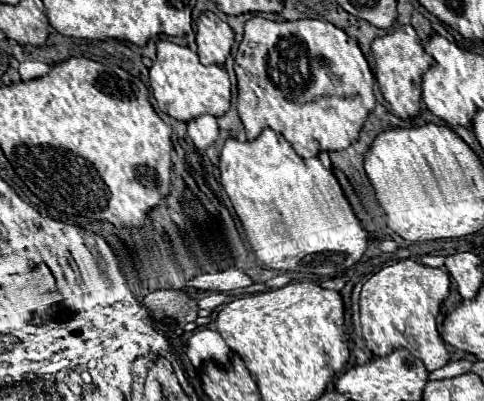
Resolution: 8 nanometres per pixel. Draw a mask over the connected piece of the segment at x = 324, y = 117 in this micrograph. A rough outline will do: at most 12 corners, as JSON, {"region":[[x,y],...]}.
{"region":[[252,17],[238,115],[304,159],[350,147],[374,109],[358,43]]}

